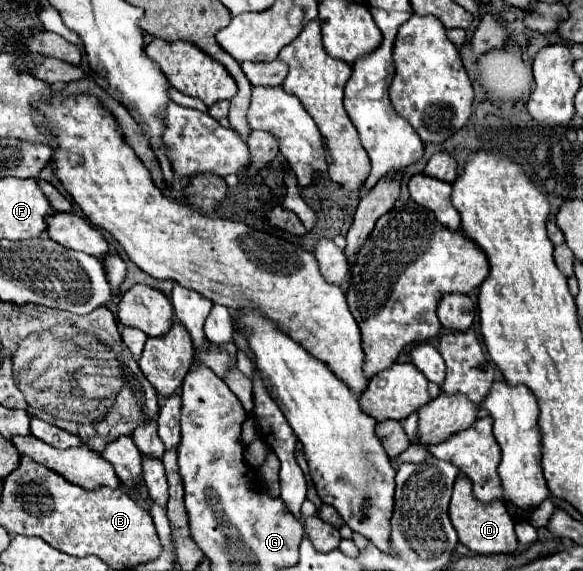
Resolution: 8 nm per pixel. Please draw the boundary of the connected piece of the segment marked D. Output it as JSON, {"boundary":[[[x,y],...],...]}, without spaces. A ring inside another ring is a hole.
{"boundary":[[[458,475],[454,483],[454,493],[450,501],[450,519],[458,533],[460,543],[464,543],[470,551],[478,555],[496,555],[496,553],[516,553],[518,539],[514,533],[514,519],[508,509],[498,503],[482,503],[472,495],[472,483],[466,475]]]}

